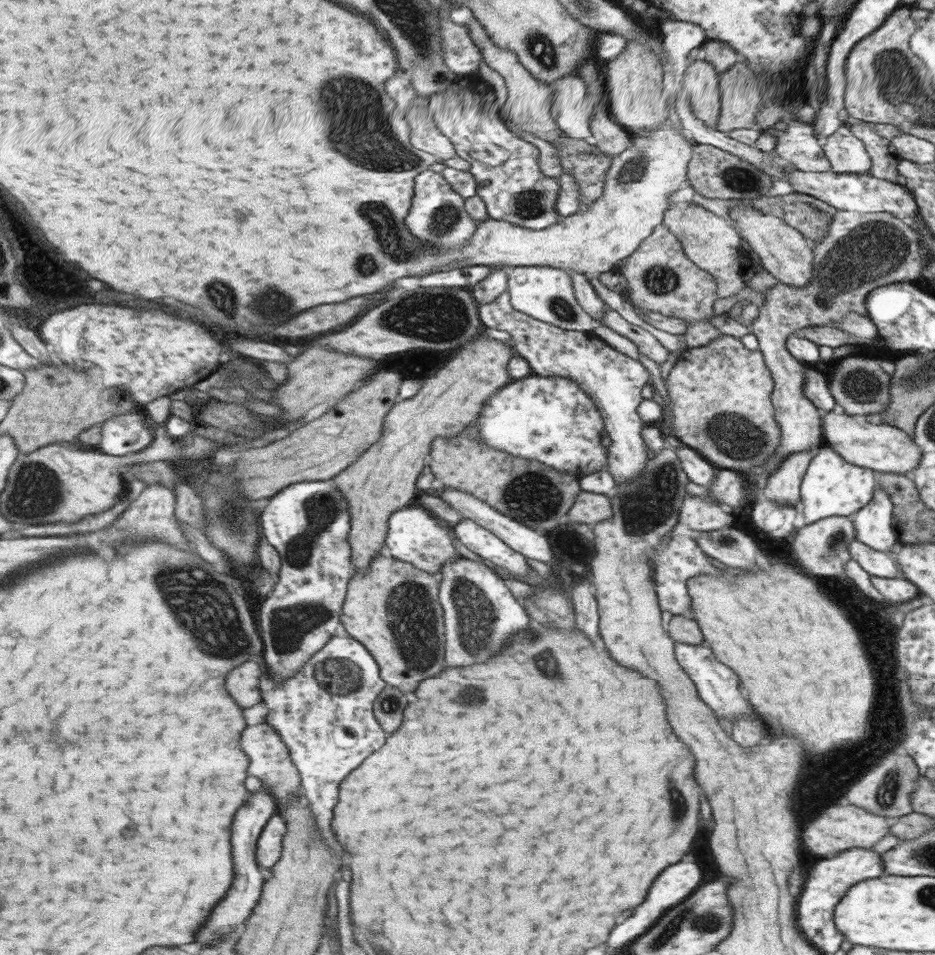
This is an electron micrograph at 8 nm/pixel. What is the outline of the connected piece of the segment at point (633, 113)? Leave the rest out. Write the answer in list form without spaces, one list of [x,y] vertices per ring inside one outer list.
[[[627,40],[623,52],[607,62],[605,72],[605,103],[612,120],[630,134],[649,136],[667,120],[667,104],[661,96],[659,58],[639,40]]]

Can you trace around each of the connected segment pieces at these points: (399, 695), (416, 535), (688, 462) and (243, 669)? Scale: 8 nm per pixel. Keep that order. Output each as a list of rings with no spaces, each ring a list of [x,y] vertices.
[[[388,684],[384,687],[385,694],[377,698],[377,706],[372,706],[372,713],[381,718],[381,726],[385,726],[385,732],[395,732],[401,722],[403,709],[408,703],[401,690]]]
[[[413,504],[413,508],[409,510],[405,507],[395,510],[388,516],[385,547],[386,554],[391,557],[407,564],[419,564],[416,568],[434,576],[439,573],[441,562],[445,564],[459,558],[451,538],[447,536],[447,530],[441,528],[439,522],[429,516],[429,512],[425,512],[423,508],[417,508],[417,504]]]
[[[686,446],[673,449],[681,462],[681,470],[684,470],[688,480],[709,489],[715,473],[720,469],[707,463],[698,452]]]
[[[257,661],[245,662],[239,668],[235,668],[235,672],[229,672],[227,678],[227,686],[229,692],[233,694],[233,698],[237,698],[237,704],[243,708],[253,708],[255,704],[261,703],[261,680],[265,676],[265,667]]]

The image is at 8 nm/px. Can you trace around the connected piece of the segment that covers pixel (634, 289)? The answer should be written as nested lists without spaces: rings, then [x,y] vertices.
[[[673,236],[644,238],[639,248],[620,262],[620,270],[617,273],[625,278],[625,297],[633,307],[657,312],[667,318],[685,320],[687,330],[683,338],[687,348],[707,345],[722,336],[717,328],[709,324],[709,318],[713,318],[711,306],[715,302],[716,282],[711,275],[700,270],[700,267],[685,256],[679,242]]]

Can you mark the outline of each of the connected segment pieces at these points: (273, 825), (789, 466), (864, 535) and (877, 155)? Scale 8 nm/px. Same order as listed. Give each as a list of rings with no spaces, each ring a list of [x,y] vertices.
[[[282,813],[273,815],[265,825],[257,844],[257,864],[260,867],[271,869],[279,862],[287,830],[286,818]]]
[[[809,450],[783,458],[777,464],[777,470],[773,470],[766,477],[763,497],[783,506],[796,507],[800,498],[800,482],[804,478],[805,469],[809,466],[809,459],[817,452],[817,450]]]
[[[877,486],[872,500],[850,517],[855,530],[854,540],[859,540],[876,552],[890,553],[897,540],[896,527],[892,524],[892,510],[889,494]]]
[[[856,121],[847,126],[853,136],[863,143],[865,152],[868,154],[870,168],[867,173],[873,178],[904,186],[905,178],[897,174],[899,158],[896,156],[896,151],[889,140],[875,134],[875,130],[871,128],[873,122]]]

